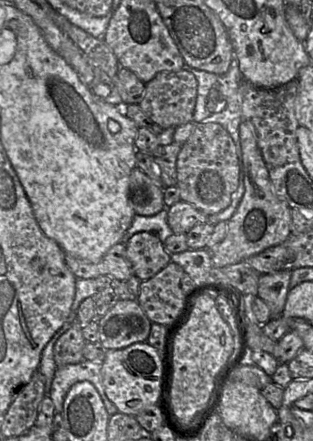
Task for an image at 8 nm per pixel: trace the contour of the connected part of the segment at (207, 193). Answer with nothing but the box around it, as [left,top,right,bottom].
[176,122,239,216]

